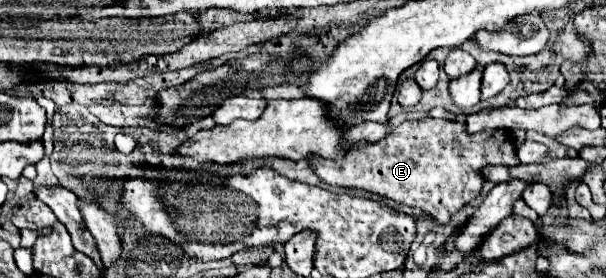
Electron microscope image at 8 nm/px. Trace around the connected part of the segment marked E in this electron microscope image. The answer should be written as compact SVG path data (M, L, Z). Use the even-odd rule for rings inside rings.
M432 116L402 122L380 142L358 142L342 162L330 162L312 154L310 168L330 186L358 188L410 208L420 208L436 224L448 224L466 204L480 196L486 182L482 168L488 164L518 166L514 138L508 130L482 130L468 134L466 124Z

